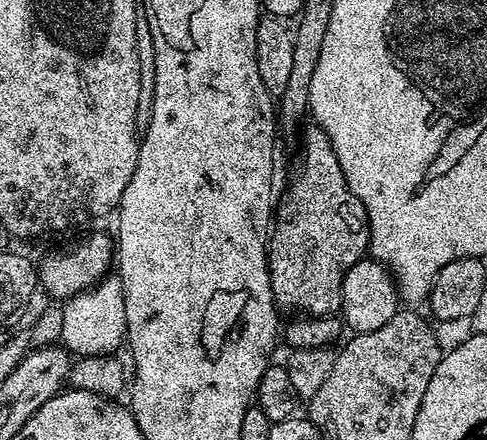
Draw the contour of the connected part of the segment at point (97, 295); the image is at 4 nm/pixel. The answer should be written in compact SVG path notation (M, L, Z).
M107 276L97 286L89 290L82 290L78 294L73 294L71 298L65 299L60 307L63 312L63 332L60 342L71 355L78 358L104 356L105 354L114 356L119 353L118 349L121 346L123 349L126 342L126 313L124 312L124 292L121 278Z

